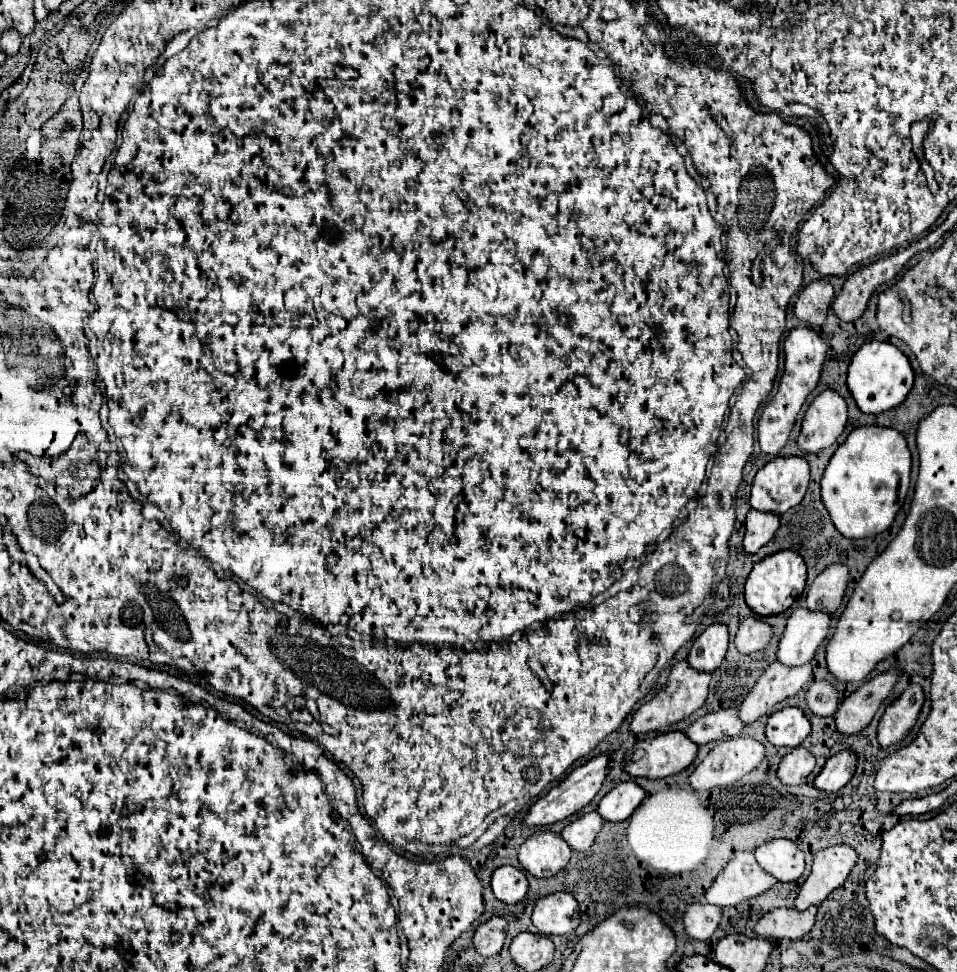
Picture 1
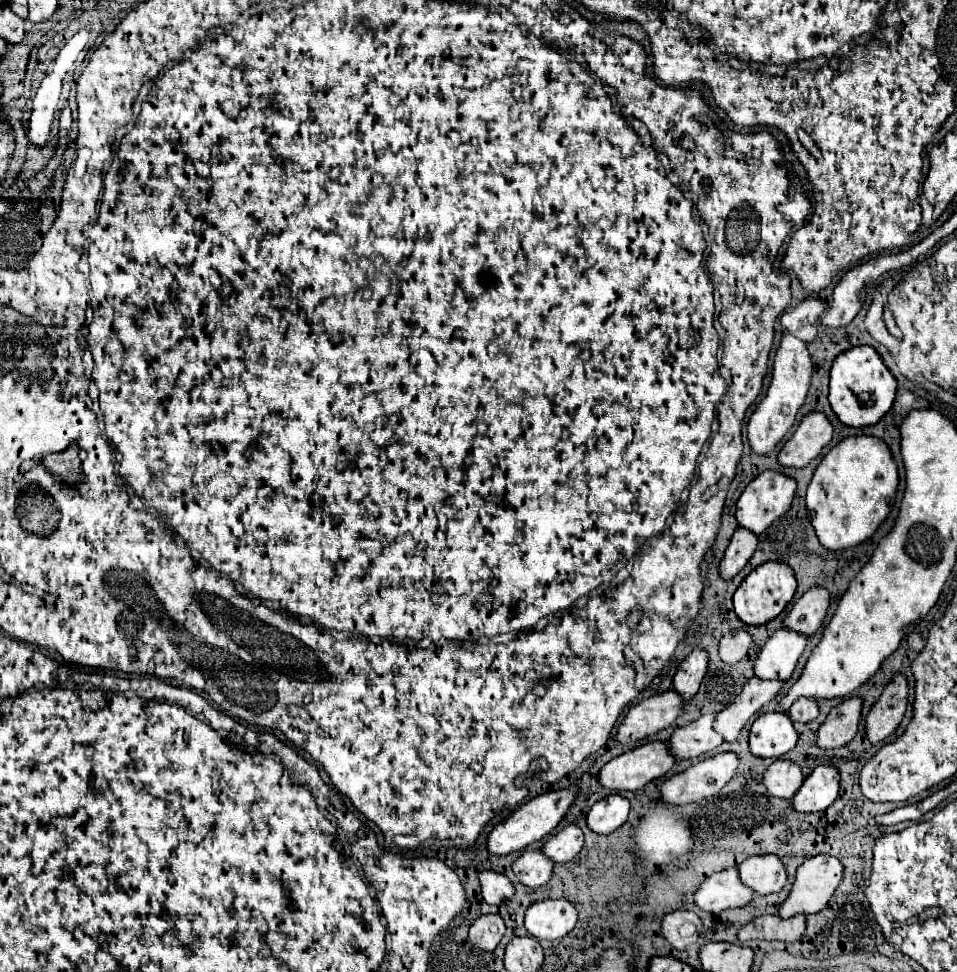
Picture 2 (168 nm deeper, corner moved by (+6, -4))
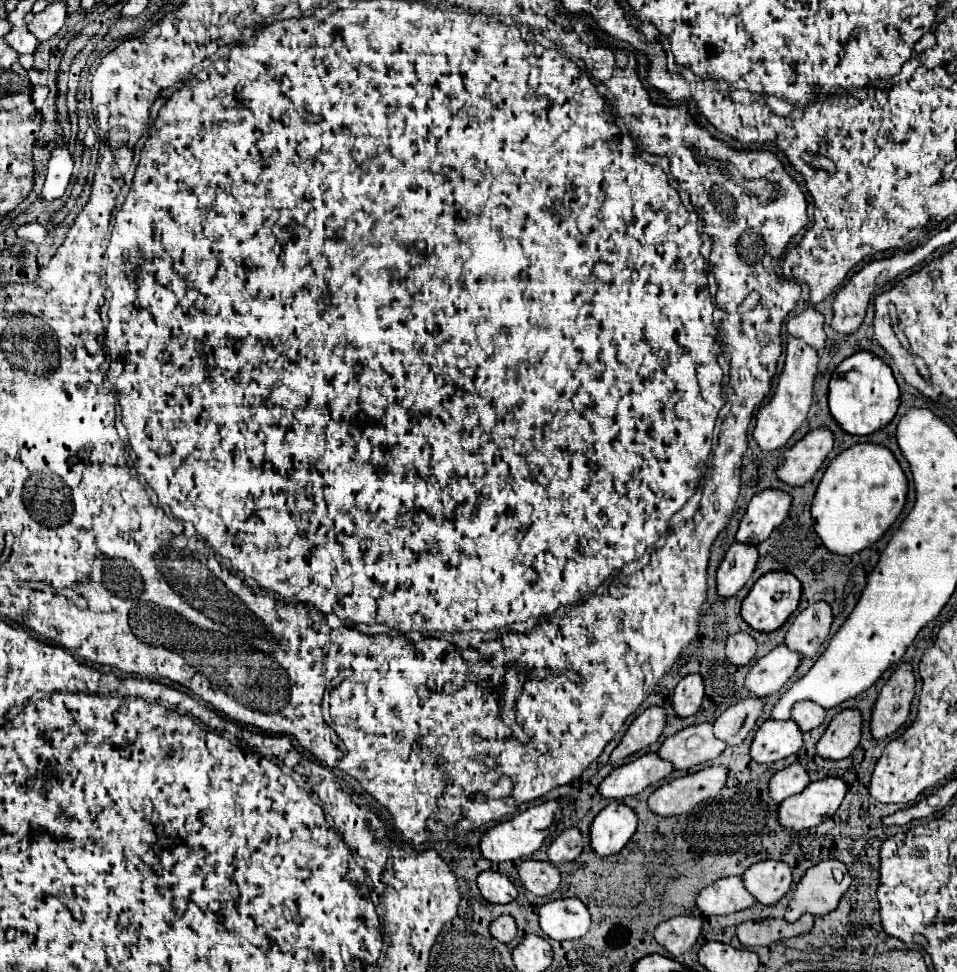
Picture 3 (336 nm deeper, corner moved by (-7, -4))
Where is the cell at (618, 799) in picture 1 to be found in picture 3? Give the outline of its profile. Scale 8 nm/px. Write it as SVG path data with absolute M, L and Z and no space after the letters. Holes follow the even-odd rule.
M612 802L608 804L592 822L590 826L590 842L592 848L600 856L616 854L626 846L632 838L638 824L638 816L626 804Z

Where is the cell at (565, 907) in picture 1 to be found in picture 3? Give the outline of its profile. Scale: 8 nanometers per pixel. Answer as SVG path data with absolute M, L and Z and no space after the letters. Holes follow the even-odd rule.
M560 898L540 906L540 928L552 940L582 938L590 928L588 908L580 898Z

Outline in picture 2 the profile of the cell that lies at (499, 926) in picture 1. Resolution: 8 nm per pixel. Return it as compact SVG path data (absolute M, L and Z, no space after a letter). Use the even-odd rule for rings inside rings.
M499 914L479 916L469 928L469 940L481 950L495 950L499 944L497 940L501 940L503 934L505 934L505 922Z

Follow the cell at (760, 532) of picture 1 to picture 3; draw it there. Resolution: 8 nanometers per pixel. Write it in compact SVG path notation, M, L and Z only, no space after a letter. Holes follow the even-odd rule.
M734 542L718 568L718 594L722 598L734 596L752 576L756 560L758 560L758 546L752 548L752 544Z

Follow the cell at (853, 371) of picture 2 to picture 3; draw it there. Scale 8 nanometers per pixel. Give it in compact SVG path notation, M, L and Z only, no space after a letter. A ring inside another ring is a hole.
M860 350L852 354L836 368L830 380L828 404L830 404L830 414L834 416L834 420L848 434L868 436L880 430L882 426L892 422L900 406L900 390L892 374L892 368L886 362L882 362L882 358L878 358L874 352Z

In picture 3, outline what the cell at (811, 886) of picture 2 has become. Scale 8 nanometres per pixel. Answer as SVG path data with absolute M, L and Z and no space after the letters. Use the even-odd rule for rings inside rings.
M822 860L814 864L812 868L806 870L802 880L798 882L784 920L796 922L806 912L814 916L832 912L850 884L852 878L844 862Z

